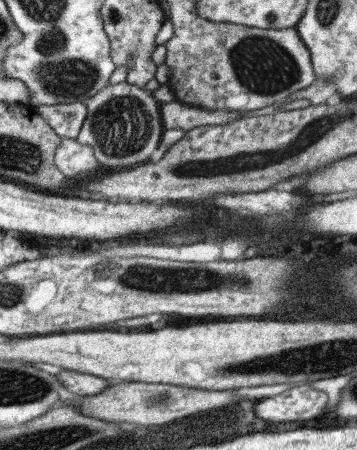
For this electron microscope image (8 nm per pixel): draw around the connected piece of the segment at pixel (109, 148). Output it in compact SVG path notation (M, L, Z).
M126 81L107 84L87 98L85 118L76 140L92 147L93 156L106 170L119 171L142 164L161 140L159 104L140 87Z

